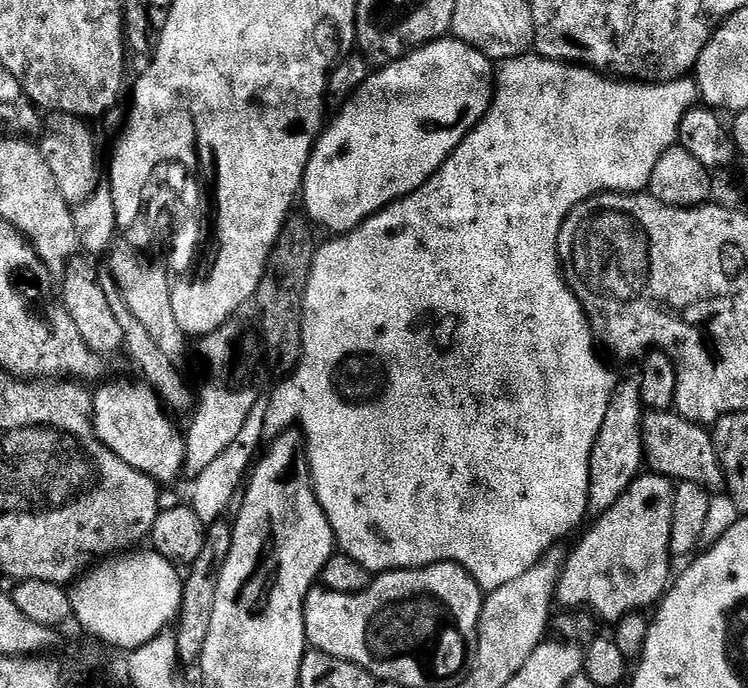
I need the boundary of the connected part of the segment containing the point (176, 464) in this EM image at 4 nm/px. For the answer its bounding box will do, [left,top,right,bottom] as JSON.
[92,380,185,486]

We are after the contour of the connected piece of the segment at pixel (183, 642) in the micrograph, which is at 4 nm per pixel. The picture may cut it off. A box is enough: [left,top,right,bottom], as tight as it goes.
[174,519,232,666]

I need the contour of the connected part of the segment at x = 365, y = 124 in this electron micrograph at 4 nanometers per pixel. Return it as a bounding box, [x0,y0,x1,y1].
[302,38,493,234]

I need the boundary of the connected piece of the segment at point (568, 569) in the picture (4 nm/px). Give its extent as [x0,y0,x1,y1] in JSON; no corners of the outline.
[555,476,676,622]

